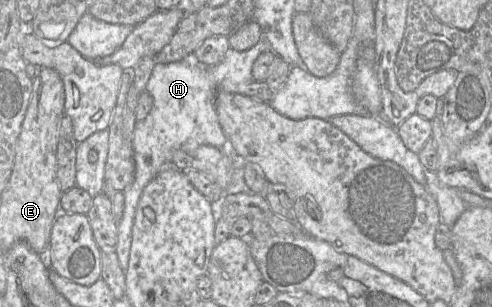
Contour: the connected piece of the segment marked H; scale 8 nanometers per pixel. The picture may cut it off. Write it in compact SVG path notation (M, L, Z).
M261 32L260 40L252 48L246 51L229 48L224 60L215 66L198 64L193 58L168 64L158 62L155 64L146 86L146 90L153 97L153 107L143 121L136 122L133 134L135 178L123 191L125 205L118 224L116 253L124 271L129 266L133 224L144 188L162 169L173 167L169 166L173 152L188 141L228 149L227 138L222 131L215 107L216 95L221 90L244 94L253 81L253 63L266 51L271 51L271 44Z

